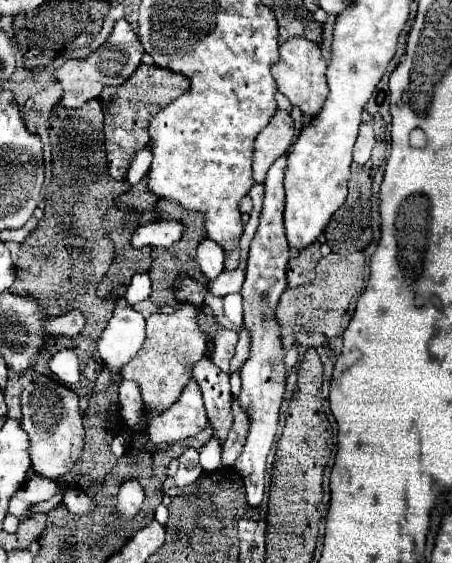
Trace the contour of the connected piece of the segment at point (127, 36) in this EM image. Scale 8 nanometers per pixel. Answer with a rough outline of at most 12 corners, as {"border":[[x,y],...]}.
{"border":[[126,19],[86,59],[68,59],[54,77],[60,105],[82,107],[102,87],[122,85],[144,47]]}

